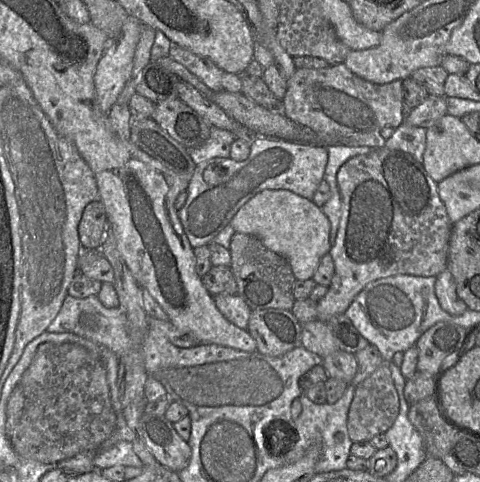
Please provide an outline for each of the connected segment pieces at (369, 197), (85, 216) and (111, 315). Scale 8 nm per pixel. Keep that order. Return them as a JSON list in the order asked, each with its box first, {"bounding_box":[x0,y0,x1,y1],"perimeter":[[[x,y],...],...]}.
[{"bounding_box":[316,147,452,322],"perimeter":[[[383,147],[372,148],[369,152],[354,156],[347,160],[338,170],[337,185],[341,194],[340,222],[335,237],[335,242],[329,250],[329,255],[334,262],[334,275],[328,286],[328,291],[322,299],[317,302],[316,319],[327,322],[332,316],[342,314],[349,307],[356,295],[370,282],[397,274],[409,274],[415,276],[437,276],[447,268],[448,249],[452,226],[446,207],[439,197],[437,182],[426,172],[423,165],[413,158],[409,153],[399,150],[391,150]]]},{"bounding_box":[78,200,108,250],"perimeter":[[[100,200],[90,202],[84,209],[78,225],[83,250],[99,250],[108,228],[108,220]]]},{"bounding_box":[48,294,130,358],"perimeter":[[[69,294],[55,319],[48,326],[50,333],[73,333],[80,337],[102,345],[115,353],[119,358],[130,349],[130,338],[127,332],[127,318],[121,307],[107,308],[97,295],[79,299]]]}]

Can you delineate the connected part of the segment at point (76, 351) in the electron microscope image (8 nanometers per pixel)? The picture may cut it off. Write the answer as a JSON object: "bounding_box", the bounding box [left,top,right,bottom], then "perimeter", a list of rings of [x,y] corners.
{"bounding_box":[9,343,117,464],"perimeter":[[[70,343],[41,344],[37,349],[37,353],[32,363],[22,375],[22,378],[17,386],[20,386],[23,390],[25,396],[25,405],[17,424],[9,434],[9,440],[14,451],[19,456],[26,459],[35,460],[38,462],[48,464],[48,463],[58,463],[64,459],[72,458],[81,453],[99,454],[100,452],[107,450],[107,449],[102,449],[103,448],[102,444],[107,439],[109,439],[111,435],[114,433],[116,429],[117,418],[111,403],[110,389],[107,381],[106,369],[103,363],[94,355],[89,353],[85,348]]]}

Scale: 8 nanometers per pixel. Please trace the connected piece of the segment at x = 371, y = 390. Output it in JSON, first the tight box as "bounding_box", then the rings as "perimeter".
{"bounding_box":[347,361,399,442],"perimeter":[[[383,361],[372,374],[354,388],[354,396],[347,417],[347,430],[353,442],[370,441],[376,435],[384,434],[398,416],[399,397],[389,362]]]}

